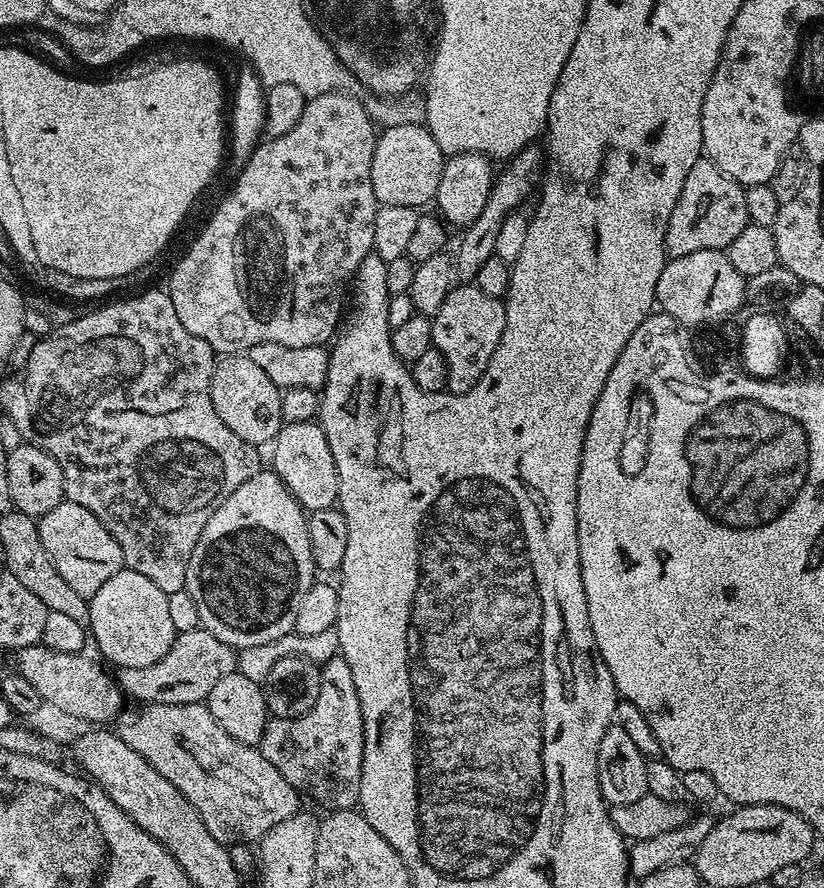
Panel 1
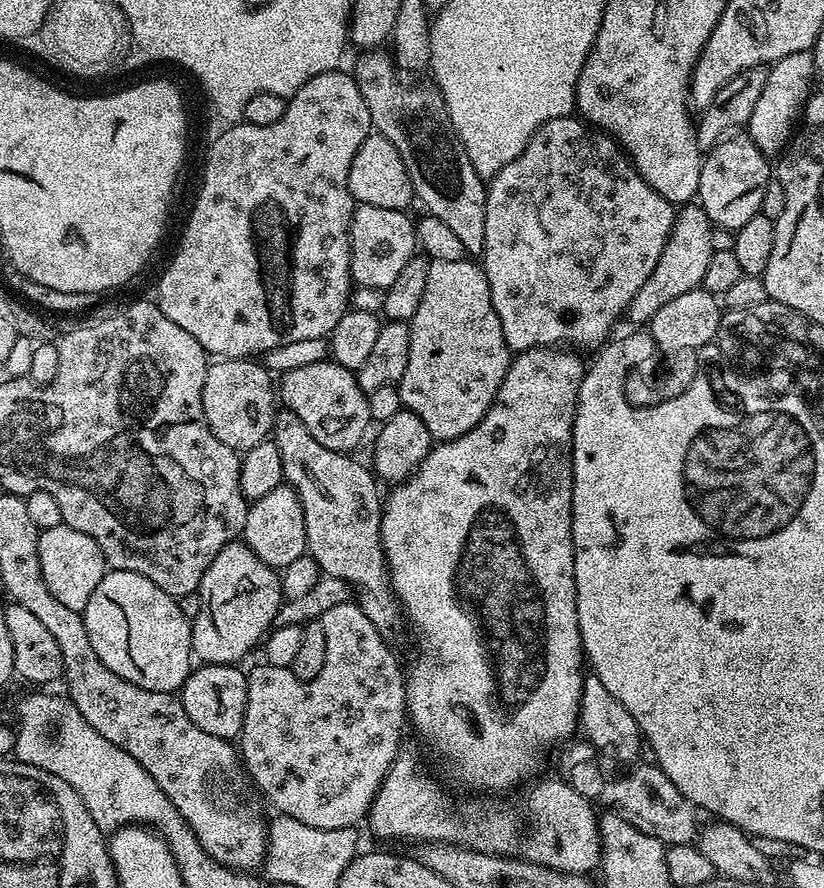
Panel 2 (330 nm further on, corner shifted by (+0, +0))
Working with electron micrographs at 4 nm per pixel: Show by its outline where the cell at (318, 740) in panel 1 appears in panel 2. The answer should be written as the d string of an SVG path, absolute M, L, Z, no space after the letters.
M359 604L330 606L319 618L326 630L326 666L313 680L300 680L291 668L259 662L247 669L246 714L238 737L243 767L252 775L260 792L281 816L295 818L318 830L338 830L359 825L386 778L401 747L400 734L406 728L404 685L406 672L388 649L385 637L366 618Z

